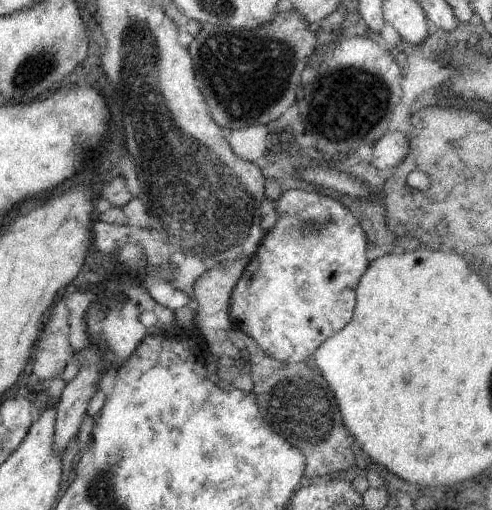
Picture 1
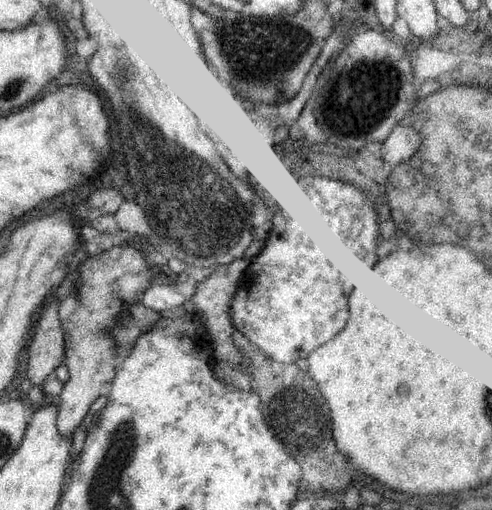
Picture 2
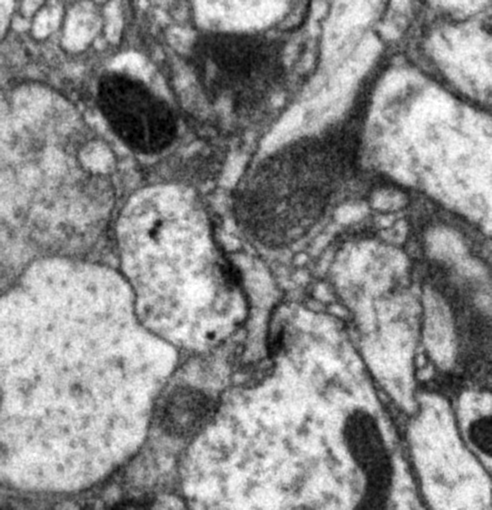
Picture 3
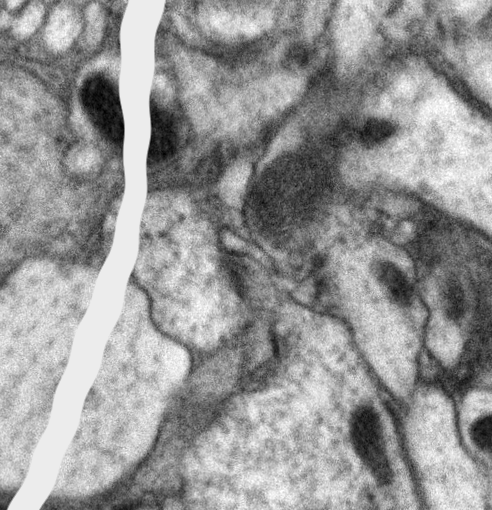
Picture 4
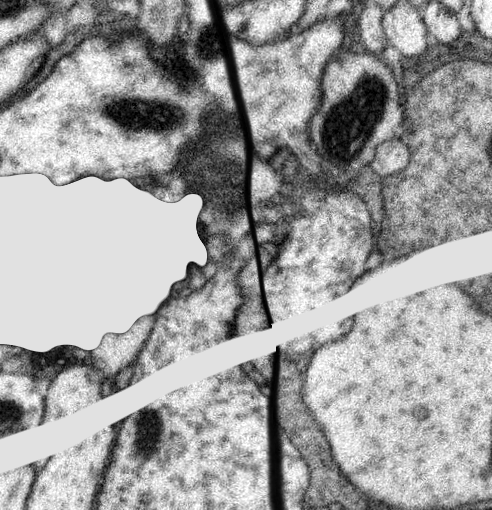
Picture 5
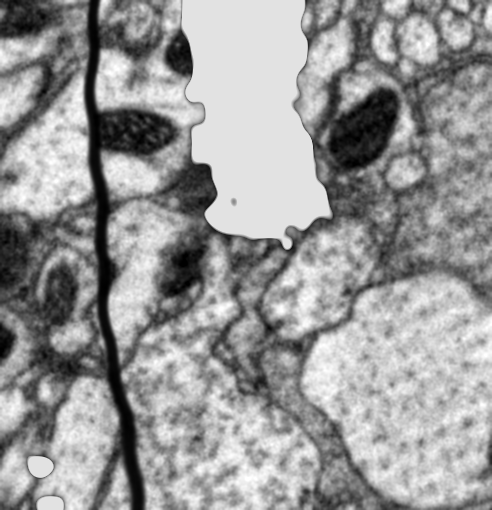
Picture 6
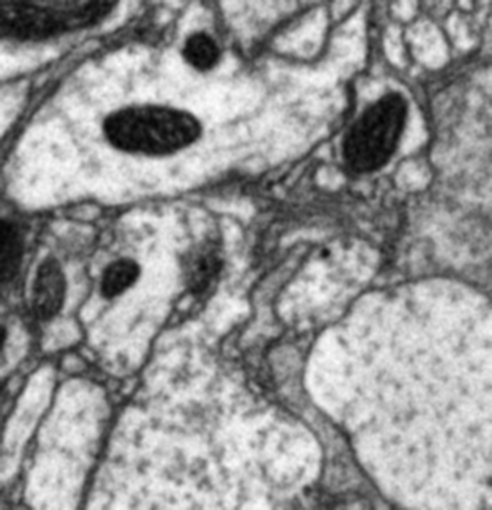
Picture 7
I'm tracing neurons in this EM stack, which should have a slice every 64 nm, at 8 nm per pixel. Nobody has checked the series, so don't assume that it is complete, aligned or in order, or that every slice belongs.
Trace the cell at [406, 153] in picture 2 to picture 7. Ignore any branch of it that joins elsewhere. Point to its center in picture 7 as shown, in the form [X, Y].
[413, 176]

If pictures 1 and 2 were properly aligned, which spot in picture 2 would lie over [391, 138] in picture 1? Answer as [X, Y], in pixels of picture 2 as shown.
[401, 128]

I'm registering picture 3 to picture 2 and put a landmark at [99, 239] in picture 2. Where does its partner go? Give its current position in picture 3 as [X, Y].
[387, 234]

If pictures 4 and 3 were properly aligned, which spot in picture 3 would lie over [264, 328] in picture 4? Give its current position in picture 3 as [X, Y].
[255, 325]

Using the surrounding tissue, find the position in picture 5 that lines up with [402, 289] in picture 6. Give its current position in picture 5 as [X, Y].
[403, 304]

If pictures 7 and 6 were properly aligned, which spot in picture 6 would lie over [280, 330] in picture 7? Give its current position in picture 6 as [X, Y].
[273, 331]

